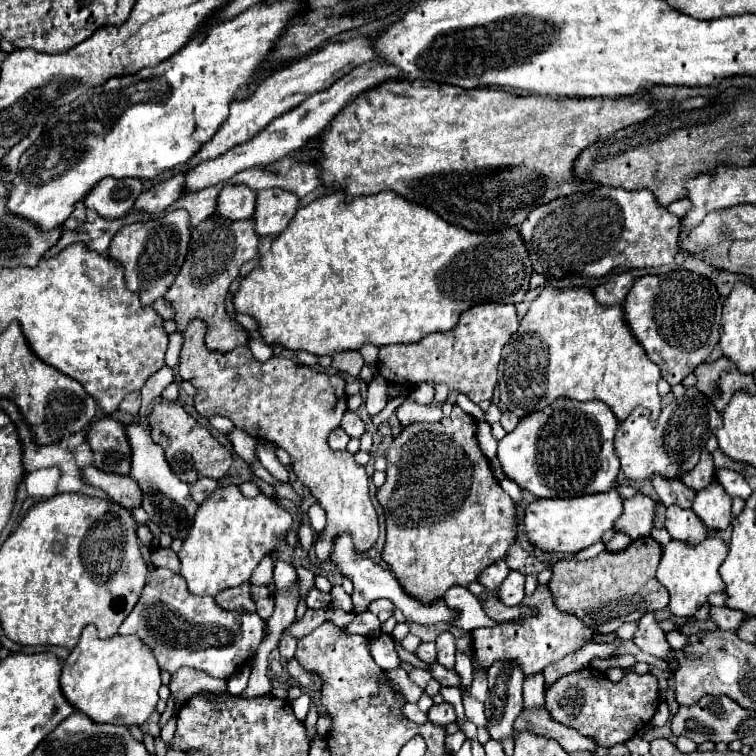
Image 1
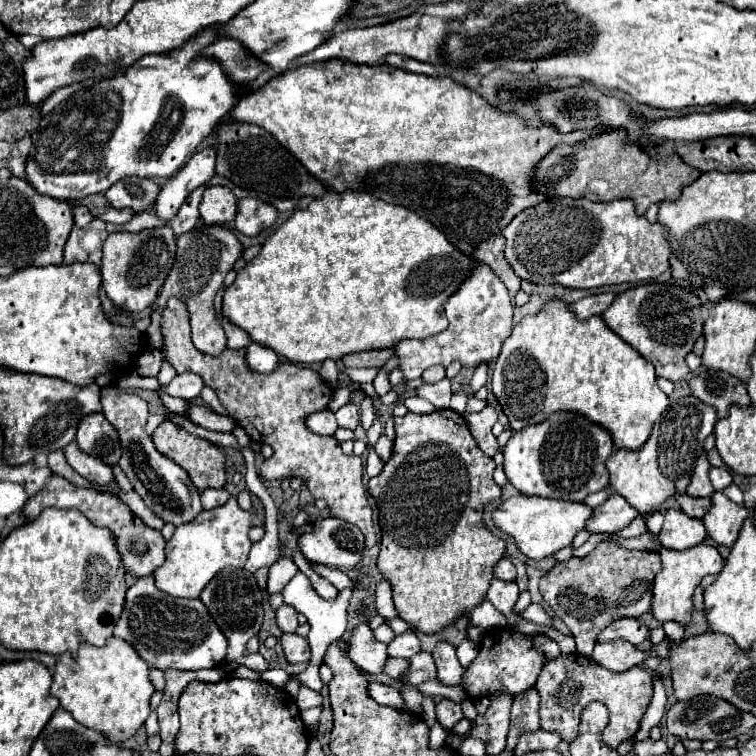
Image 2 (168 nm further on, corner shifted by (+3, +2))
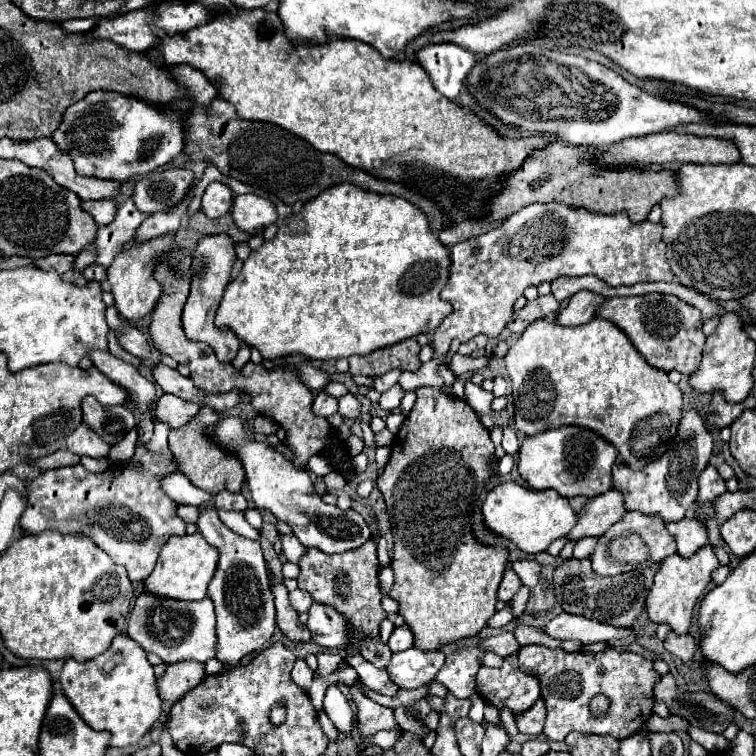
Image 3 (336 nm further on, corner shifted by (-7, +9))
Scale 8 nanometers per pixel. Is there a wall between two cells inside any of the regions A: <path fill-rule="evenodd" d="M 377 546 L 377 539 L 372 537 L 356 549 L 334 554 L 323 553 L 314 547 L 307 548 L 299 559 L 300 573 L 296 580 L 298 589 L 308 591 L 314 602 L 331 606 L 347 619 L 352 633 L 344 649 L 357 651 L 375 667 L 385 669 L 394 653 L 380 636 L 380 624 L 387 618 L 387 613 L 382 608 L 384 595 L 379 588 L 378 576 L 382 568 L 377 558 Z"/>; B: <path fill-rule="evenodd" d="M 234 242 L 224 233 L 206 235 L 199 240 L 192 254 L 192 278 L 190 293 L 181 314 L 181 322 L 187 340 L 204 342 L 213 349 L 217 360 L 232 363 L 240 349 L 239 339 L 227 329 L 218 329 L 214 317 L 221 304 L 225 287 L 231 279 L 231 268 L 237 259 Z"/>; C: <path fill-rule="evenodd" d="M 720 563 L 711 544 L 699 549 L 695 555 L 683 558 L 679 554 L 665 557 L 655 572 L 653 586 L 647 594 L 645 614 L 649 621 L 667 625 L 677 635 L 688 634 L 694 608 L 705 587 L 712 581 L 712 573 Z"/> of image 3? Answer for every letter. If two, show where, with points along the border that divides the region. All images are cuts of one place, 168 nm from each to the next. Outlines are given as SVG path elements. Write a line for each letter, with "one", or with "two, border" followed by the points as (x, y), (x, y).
A: one
B: one
C: one

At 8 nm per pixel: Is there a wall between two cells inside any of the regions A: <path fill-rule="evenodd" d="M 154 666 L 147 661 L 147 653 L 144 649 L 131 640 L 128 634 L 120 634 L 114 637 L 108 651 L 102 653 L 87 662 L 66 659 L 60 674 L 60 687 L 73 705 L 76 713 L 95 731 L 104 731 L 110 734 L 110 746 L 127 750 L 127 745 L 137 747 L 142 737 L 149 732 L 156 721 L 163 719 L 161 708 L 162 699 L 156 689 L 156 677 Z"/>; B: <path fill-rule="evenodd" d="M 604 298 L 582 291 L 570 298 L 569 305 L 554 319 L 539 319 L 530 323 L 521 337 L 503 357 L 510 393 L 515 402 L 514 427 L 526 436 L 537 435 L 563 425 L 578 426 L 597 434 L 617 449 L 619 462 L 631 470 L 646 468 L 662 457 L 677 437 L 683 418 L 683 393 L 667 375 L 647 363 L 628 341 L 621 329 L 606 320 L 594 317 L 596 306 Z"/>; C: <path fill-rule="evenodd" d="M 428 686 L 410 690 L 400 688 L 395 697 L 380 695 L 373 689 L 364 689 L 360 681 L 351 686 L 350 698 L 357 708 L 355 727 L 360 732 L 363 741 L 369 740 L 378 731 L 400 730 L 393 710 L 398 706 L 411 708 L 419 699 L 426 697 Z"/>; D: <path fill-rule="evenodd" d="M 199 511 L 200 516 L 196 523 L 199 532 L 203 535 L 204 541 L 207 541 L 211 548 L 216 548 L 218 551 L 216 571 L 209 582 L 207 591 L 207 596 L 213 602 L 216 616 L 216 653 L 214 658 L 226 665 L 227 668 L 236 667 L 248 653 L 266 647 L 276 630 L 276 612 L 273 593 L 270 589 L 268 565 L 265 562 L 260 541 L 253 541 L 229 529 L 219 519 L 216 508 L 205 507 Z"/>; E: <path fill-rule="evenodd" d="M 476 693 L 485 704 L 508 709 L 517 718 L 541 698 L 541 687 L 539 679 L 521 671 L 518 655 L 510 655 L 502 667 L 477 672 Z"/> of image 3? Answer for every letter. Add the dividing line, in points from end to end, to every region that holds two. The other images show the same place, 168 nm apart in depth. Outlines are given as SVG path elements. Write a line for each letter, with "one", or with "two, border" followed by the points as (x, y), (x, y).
A: one
B: two, border (594, 318), (573, 326), (557, 324), (554, 319)
C: two, border (363, 688), (362, 692), (368, 697), (393, 709)
D: one
E: one

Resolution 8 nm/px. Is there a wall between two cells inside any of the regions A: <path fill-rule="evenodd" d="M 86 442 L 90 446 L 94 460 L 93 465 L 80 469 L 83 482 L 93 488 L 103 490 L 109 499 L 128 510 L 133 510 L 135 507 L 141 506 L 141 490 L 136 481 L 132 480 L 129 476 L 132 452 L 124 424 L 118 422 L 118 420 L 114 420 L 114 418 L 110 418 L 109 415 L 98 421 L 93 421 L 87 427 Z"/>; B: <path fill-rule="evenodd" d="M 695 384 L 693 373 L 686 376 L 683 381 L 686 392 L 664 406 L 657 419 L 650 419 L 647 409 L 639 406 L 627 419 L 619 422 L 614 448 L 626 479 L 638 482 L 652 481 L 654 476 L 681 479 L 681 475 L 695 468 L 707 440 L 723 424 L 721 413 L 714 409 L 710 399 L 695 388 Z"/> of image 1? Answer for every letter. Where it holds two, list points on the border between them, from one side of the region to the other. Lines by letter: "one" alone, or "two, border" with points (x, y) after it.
A: two, border (92, 465), (104, 471), (128, 475)
B: one

